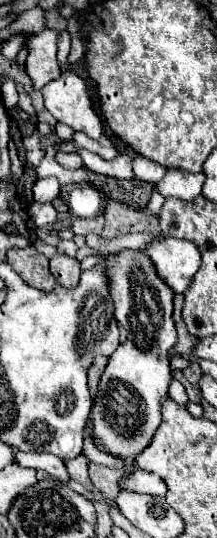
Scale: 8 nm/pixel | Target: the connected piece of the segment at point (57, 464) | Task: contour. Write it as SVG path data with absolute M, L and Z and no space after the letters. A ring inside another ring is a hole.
M17 452L17 460L19 466L25 468L35 468L35 470L45 470L49 472L57 482L67 484L71 480L67 466L63 464L61 458L55 458L53 454L43 454L43 452Z

